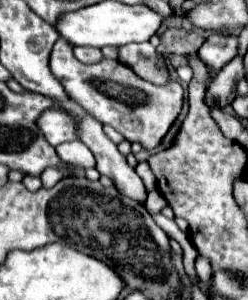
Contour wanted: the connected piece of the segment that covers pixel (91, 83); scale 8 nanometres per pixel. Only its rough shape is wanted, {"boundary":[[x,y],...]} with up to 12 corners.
{"boundary":[[62,39],[50,71],[84,111],[154,149],[182,109],[178,81],[114,59],[84,65]]}

